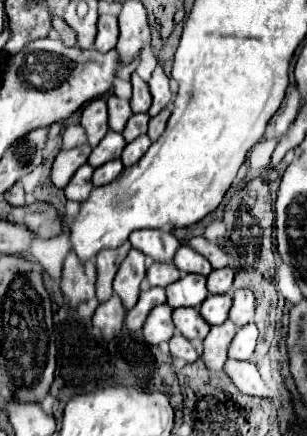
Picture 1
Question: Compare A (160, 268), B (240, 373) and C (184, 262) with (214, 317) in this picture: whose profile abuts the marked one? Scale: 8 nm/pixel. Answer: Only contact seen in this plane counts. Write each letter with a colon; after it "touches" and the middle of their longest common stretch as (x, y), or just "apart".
A: apart
B: apart
C: apart

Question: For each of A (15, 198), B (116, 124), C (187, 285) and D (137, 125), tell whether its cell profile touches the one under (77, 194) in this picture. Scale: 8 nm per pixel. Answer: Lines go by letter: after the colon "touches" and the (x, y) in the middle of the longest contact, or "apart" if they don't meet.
A: apart
B: apart
C: apart
D: apart

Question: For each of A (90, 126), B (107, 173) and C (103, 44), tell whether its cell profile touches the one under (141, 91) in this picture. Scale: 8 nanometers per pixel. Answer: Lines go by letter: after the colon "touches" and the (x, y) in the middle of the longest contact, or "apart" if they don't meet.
A: apart
B: apart
C: apart

